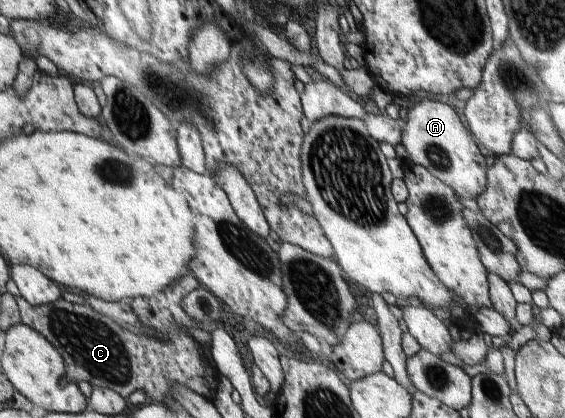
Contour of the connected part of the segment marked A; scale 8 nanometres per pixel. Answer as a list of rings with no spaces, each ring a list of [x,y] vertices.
[[[437,98],[413,100],[413,107],[408,111],[404,121],[401,144],[408,151],[410,161],[426,167],[427,171],[430,171],[437,179],[451,187],[459,197],[477,199],[485,191],[488,184],[488,166],[485,162],[486,151],[481,148],[476,138],[465,128],[459,114],[449,104],[439,102]]]

